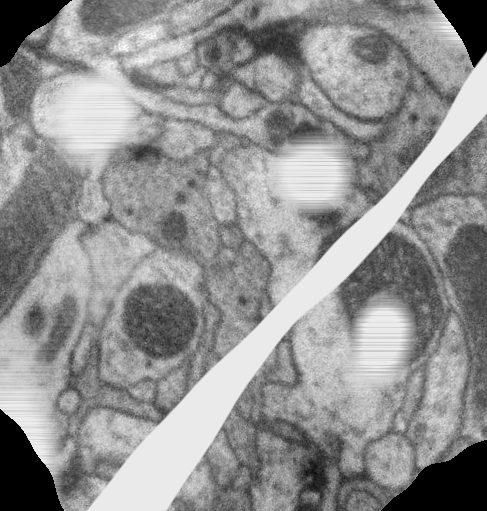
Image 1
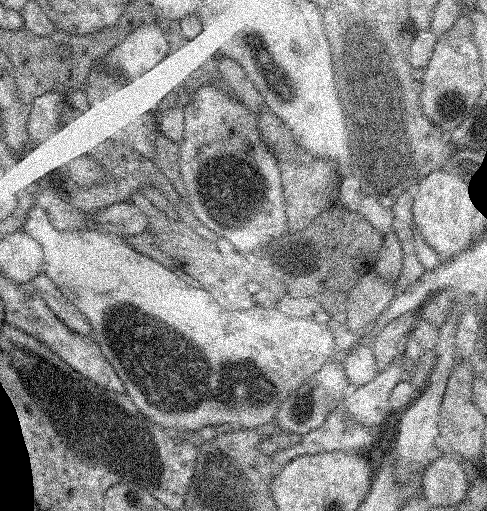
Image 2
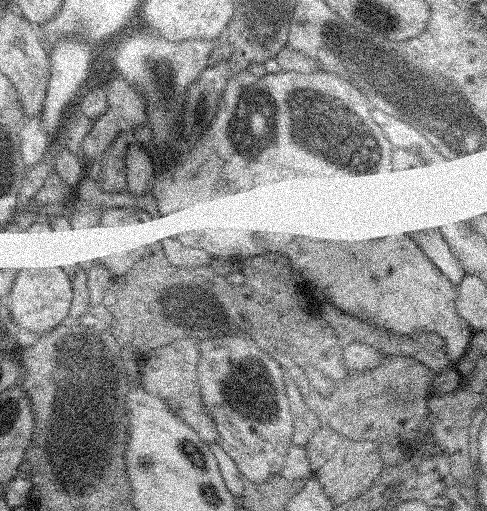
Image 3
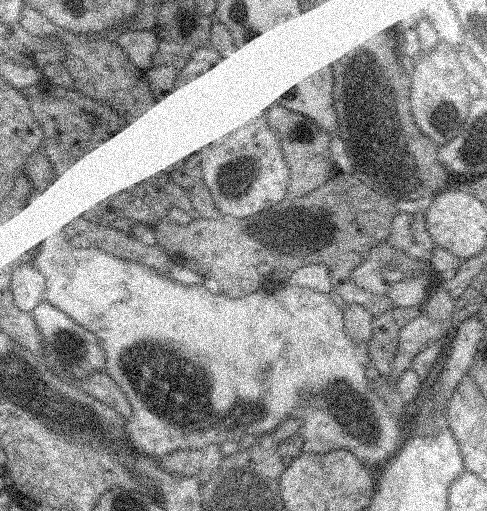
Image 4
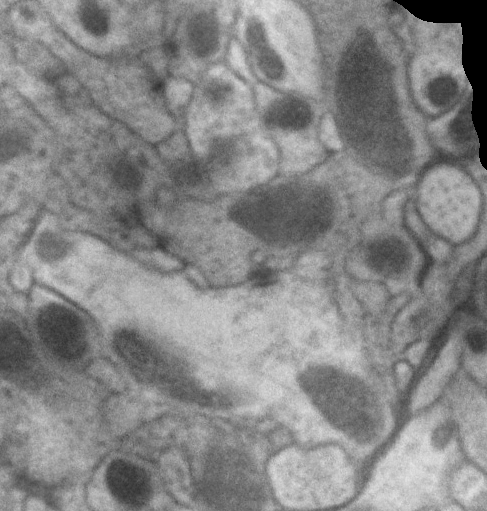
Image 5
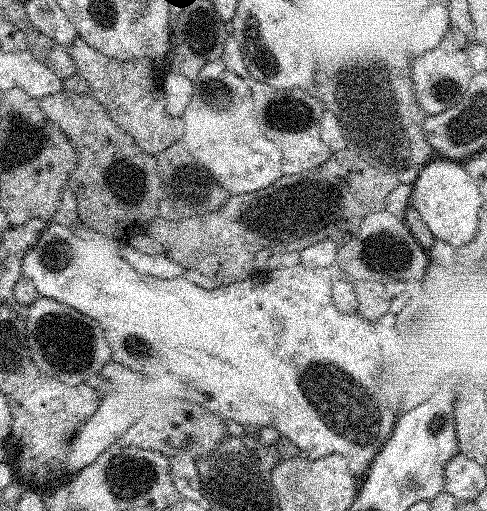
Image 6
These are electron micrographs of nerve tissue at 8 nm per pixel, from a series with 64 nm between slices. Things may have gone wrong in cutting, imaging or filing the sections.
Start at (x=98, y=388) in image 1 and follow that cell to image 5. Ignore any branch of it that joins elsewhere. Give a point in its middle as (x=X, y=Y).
(x=199, y=41)

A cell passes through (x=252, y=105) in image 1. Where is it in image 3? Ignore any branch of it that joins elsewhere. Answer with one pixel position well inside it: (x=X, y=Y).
(x=139, y=167)

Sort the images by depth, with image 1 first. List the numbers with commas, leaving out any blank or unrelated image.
1, 2, 3, 4, 5, 6

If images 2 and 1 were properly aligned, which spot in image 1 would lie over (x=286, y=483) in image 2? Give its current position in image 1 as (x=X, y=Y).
(x=379, y=109)

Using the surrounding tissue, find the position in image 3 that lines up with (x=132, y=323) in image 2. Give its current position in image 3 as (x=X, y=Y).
(x=361, y=169)

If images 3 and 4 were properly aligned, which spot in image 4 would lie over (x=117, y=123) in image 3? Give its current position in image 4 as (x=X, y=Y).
(x=387, y=371)

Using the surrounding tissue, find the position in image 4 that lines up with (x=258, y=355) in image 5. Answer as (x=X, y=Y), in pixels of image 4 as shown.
(x=268, y=363)

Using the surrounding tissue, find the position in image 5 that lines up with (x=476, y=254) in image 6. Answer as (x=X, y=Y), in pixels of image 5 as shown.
(x=476, y=253)

